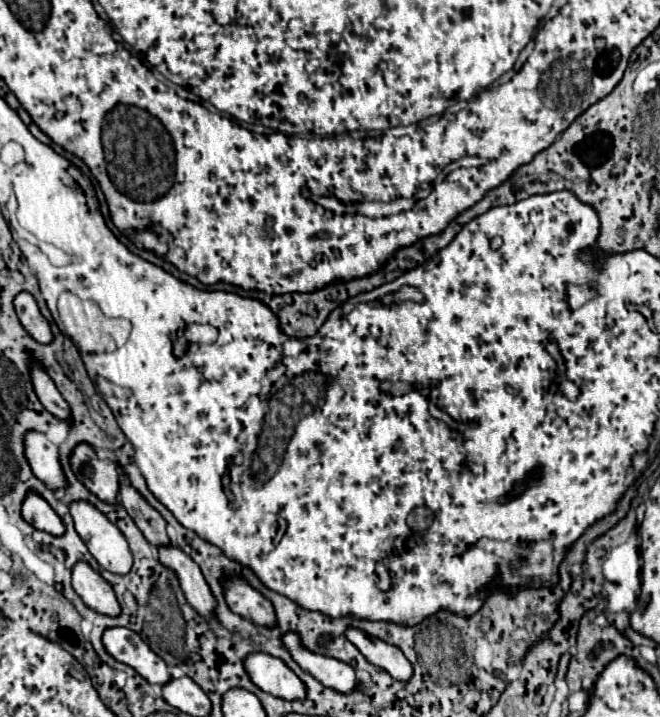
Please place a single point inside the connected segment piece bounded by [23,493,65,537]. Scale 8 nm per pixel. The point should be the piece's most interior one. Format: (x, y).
(37, 511)

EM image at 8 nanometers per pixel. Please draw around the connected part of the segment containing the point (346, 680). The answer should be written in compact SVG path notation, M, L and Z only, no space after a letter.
M287 633L283 637L283 645L285 645L285 649L289 649L289 653L301 665L303 671L313 675L325 687L329 687L337 693L345 693L345 695L353 693L357 689L359 681L355 677L355 671L353 671L353 667L345 665L343 661L337 661L331 657L321 657L317 653L309 653L305 647L301 647L301 641L297 641L295 633Z

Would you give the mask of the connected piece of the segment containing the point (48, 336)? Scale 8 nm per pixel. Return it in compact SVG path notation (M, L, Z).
M19 293L15 297L15 309L19 315L21 325L25 327L25 331L41 345L47 345L53 341L53 333L49 329L49 321L41 315L35 299L29 293Z

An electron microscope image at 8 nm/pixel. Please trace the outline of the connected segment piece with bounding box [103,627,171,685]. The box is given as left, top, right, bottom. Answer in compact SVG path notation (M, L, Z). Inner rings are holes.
M113 627L103 633L105 649L121 663L133 667L141 677L145 677L149 683L165 685L171 681L169 667L161 657L157 657L137 633L125 627Z

